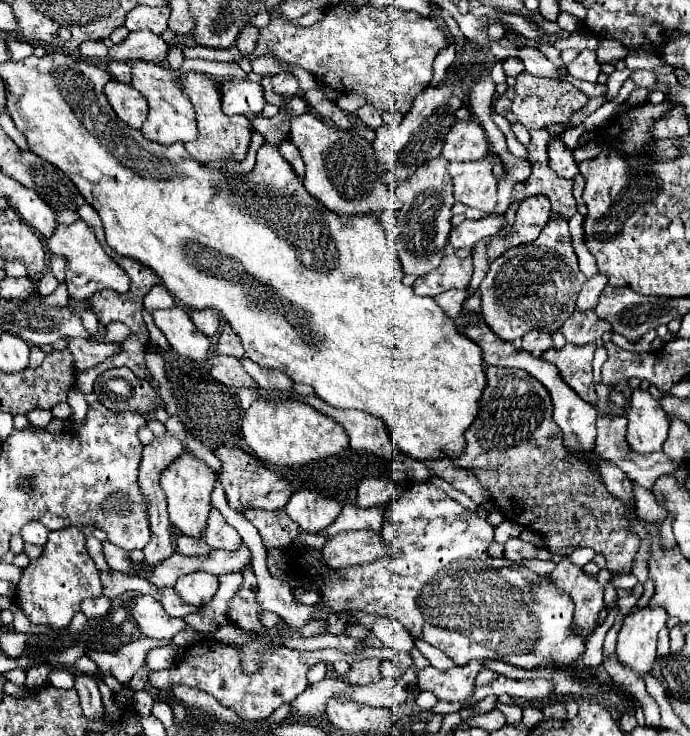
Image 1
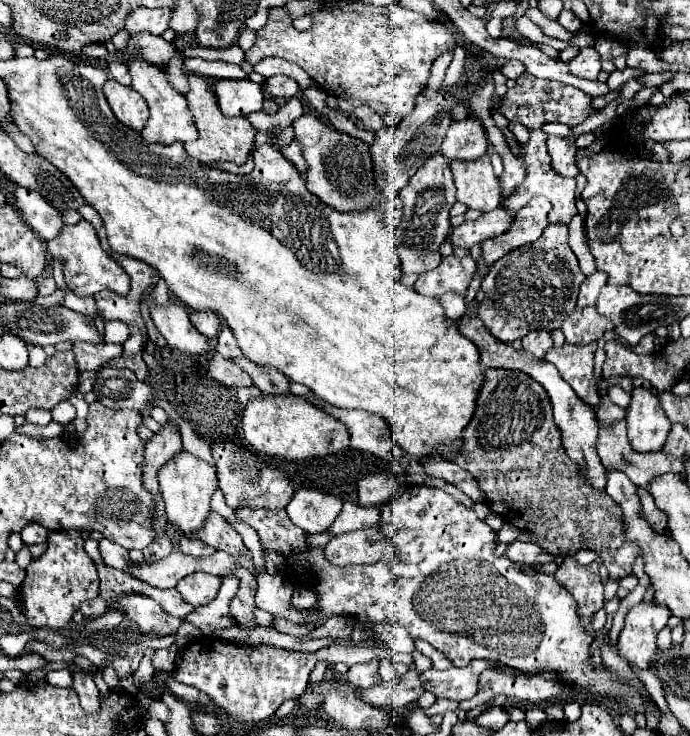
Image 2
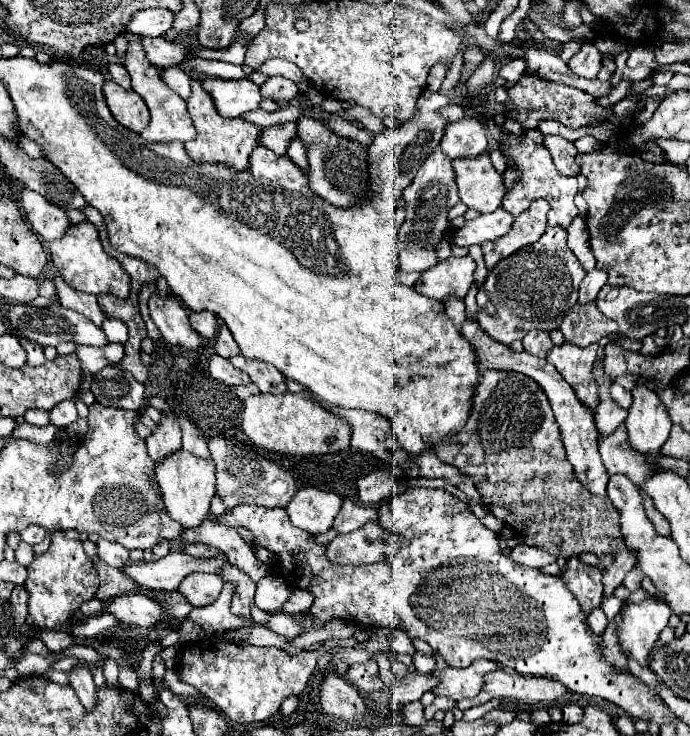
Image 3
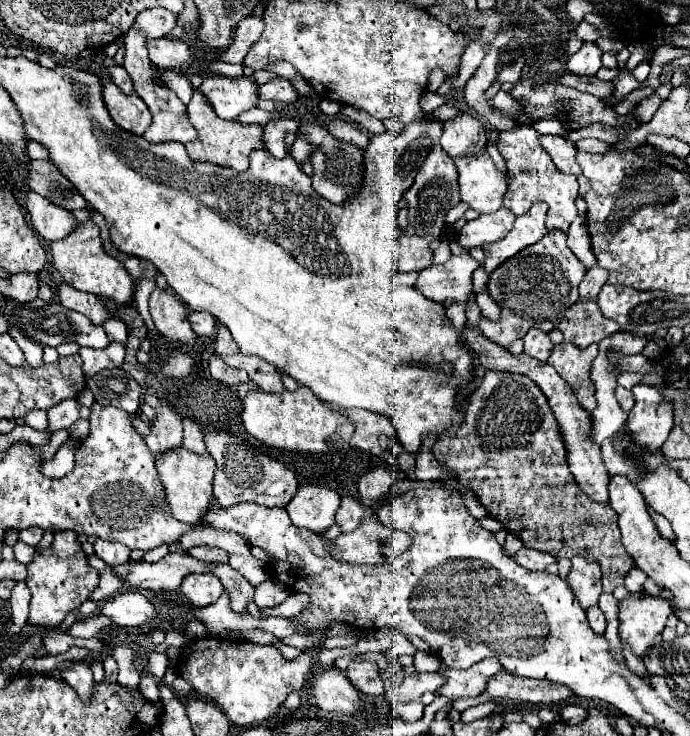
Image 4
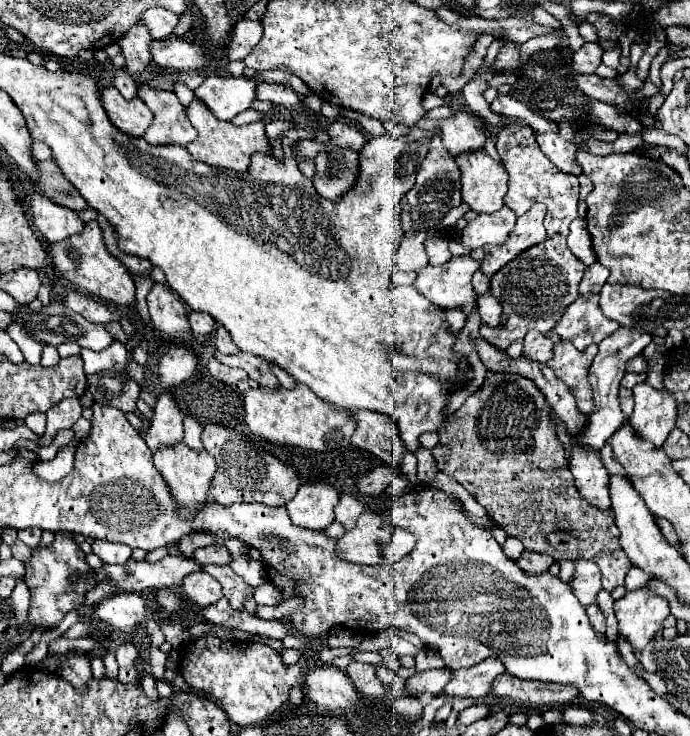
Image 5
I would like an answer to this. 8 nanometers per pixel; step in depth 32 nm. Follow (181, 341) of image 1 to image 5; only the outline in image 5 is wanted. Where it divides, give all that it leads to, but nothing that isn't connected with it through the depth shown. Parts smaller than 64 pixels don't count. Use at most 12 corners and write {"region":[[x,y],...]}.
{"region":[[168,286],[146,296],[160,332],[190,336],[186,308]]}

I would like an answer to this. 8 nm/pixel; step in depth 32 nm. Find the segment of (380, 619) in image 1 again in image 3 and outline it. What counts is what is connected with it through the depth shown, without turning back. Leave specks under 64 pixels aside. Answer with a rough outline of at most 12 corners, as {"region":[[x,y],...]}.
{"region":[[400,628],[390,630],[390,650],[413,655],[412,640]]}

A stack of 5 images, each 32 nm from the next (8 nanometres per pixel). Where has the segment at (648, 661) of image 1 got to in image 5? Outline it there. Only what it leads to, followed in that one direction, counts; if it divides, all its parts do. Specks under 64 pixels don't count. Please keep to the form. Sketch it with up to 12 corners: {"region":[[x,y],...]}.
{"region":[[648,586],[614,602],[618,630],[642,650],[662,630],[668,600]]}

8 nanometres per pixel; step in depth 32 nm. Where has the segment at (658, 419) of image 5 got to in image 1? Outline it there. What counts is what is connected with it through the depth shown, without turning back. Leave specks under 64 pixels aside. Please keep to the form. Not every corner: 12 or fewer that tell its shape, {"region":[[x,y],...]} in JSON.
{"region":[[650,392],[630,398],[628,444],[634,452],[662,450],[670,420]]}

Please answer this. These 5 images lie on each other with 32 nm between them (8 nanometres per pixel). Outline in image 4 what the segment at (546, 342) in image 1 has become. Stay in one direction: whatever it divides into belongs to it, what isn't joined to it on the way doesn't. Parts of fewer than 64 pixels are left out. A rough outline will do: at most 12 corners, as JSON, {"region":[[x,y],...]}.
{"region":[[528,330],[524,336],[524,352],[546,362],[554,344],[548,334]]}

